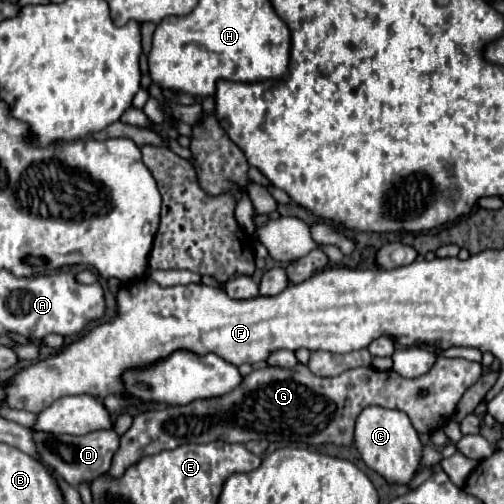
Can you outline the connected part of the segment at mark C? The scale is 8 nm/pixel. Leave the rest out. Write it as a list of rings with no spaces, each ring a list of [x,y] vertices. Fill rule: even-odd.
[[[378,405],[366,407],[356,419],[354,445],[362,455],[362,461],[370,469],[380,473],[388,483],[408,483],[416,475],[420,455],[422,455],[422,443],[410,419],[406,419],[406,413],[402,411],[386,409]]]

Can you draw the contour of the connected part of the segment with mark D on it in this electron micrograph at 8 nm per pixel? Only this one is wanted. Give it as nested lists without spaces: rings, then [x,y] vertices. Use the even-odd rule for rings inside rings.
[[[112,429],[92,431],[86,435],[46,435],[46,433],[34,433],[34,441],[38,445],[38,451],[42,455],[42,461],[50,465],[56,475],[60,475],[70,485],[78,485],[82,481],[92,481],[100,475],[104,475],[110,469],[112,457],[120,447],[120,437]]]

